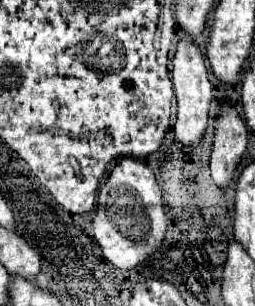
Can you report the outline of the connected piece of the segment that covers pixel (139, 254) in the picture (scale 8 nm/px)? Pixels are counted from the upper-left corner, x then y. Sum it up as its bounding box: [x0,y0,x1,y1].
[92,156,166,270]

